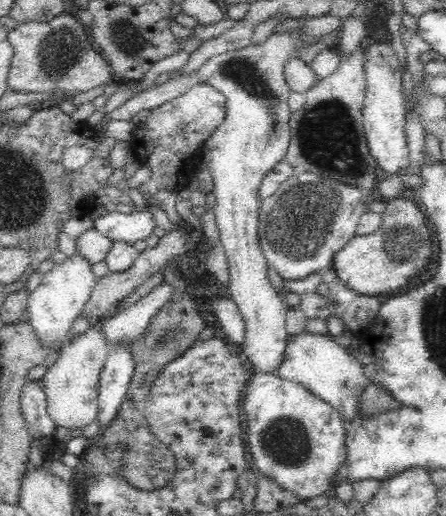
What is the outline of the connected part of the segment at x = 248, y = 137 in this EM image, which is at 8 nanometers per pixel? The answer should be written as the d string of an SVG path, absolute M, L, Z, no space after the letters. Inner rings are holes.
M302 27L282 32L273 30L262 43L251 42L213 55L200 70L135 93L107 116L109 119L130 121L141 110L159 107L197 84L209 84L224 94L227 99L225 120L205 142L200 159L207 163L214 182L214 213L228 267L228 284L224 293L238 306L245 321L245 340L239 349L251 361L251 370L261 372L276 372L282 362L289 336L286 314L290 307L269 280L268 262L258 241L260 203L257 188L267 171L285 160L290 144L288 121L292 112L287 100L292 91L285 79L286 62L297 57L295 54L306 46L317 44L322 39L321 36L315 42L306 42L302 39L303 33Z

